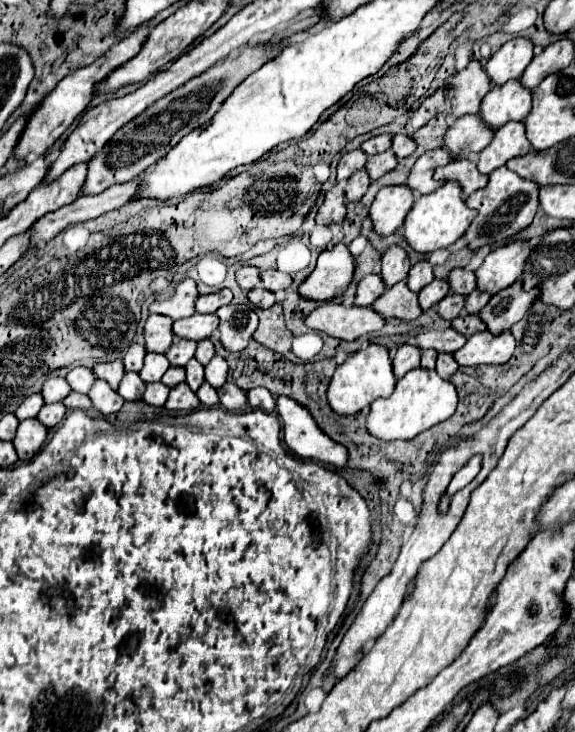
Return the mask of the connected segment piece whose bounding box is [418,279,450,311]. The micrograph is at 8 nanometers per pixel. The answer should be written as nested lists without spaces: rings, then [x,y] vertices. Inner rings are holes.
[[[434,279],[432,283],[428,283],[420,293],[420,307],[424,307],[424,311],[428,307],[432,307],[434,303],[438,303],[440,299],[444,299],[446,295],[450,293],[450,287],[448,287],[448,281],[446,279]]]

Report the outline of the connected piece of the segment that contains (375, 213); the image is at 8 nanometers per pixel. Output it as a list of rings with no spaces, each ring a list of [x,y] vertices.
[[[408,185],[382,187],[370,207],[374,229],[380,235],[394,233],[404,223],[404,215],[408,215],[408,211],[412,209],[414,199],[416,195]]]

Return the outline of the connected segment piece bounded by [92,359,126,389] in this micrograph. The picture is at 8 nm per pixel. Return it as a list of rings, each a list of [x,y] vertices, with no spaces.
[[[122,359],[110,361],[110,363],[98,363],[98,365],[94,365],[92,369],[94,369],[96,377],[108,381],[112,389],[116,389],[116,387],[120,385],[120,381],[122,381],[122,377],[124,377],[124,373],[126,373]]]

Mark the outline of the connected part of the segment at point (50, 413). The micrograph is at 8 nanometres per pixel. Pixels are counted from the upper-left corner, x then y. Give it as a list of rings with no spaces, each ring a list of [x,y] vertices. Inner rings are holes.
[[[48,403],[48,405],[44,405],[44,407],[40,409],[38,419],[40,419],[48,429],[52,429],[52,427],[56,427],[56,425],[66,417],[66,413],[68,413],[68,409],[66,409],[62,403]]]

